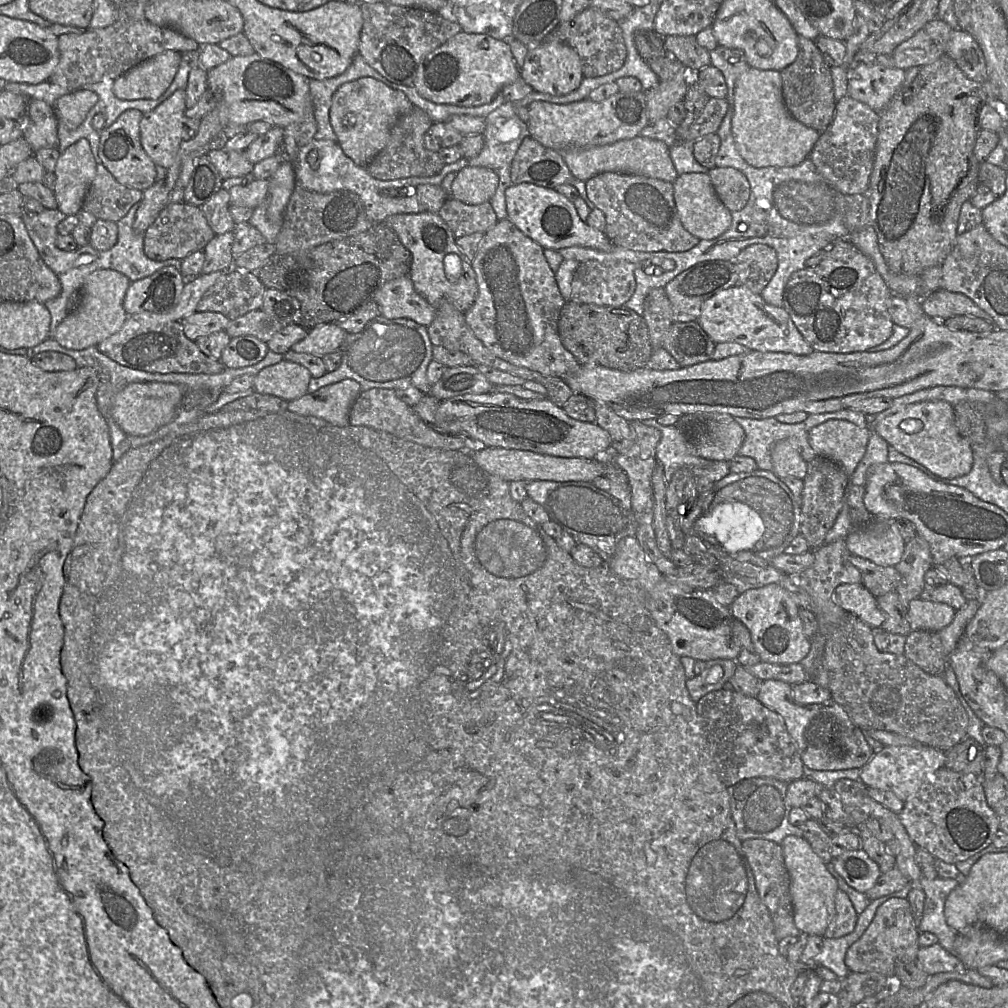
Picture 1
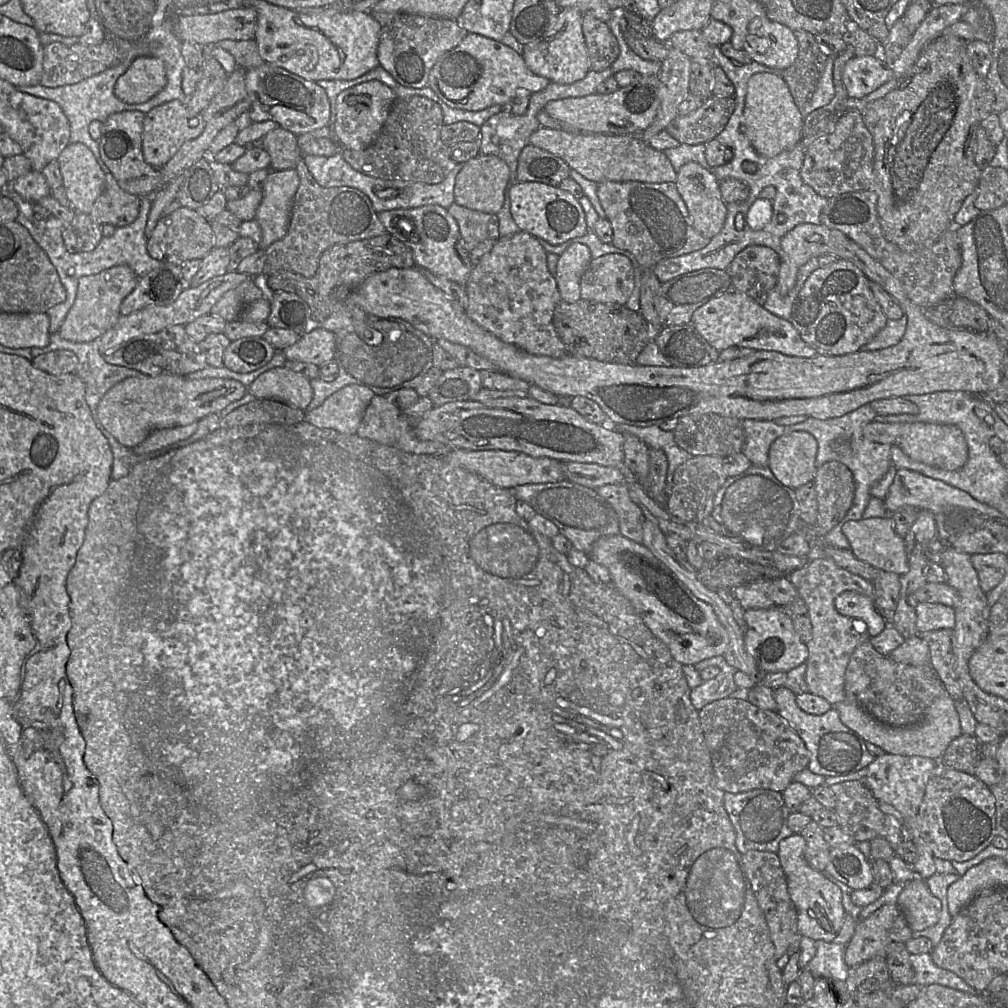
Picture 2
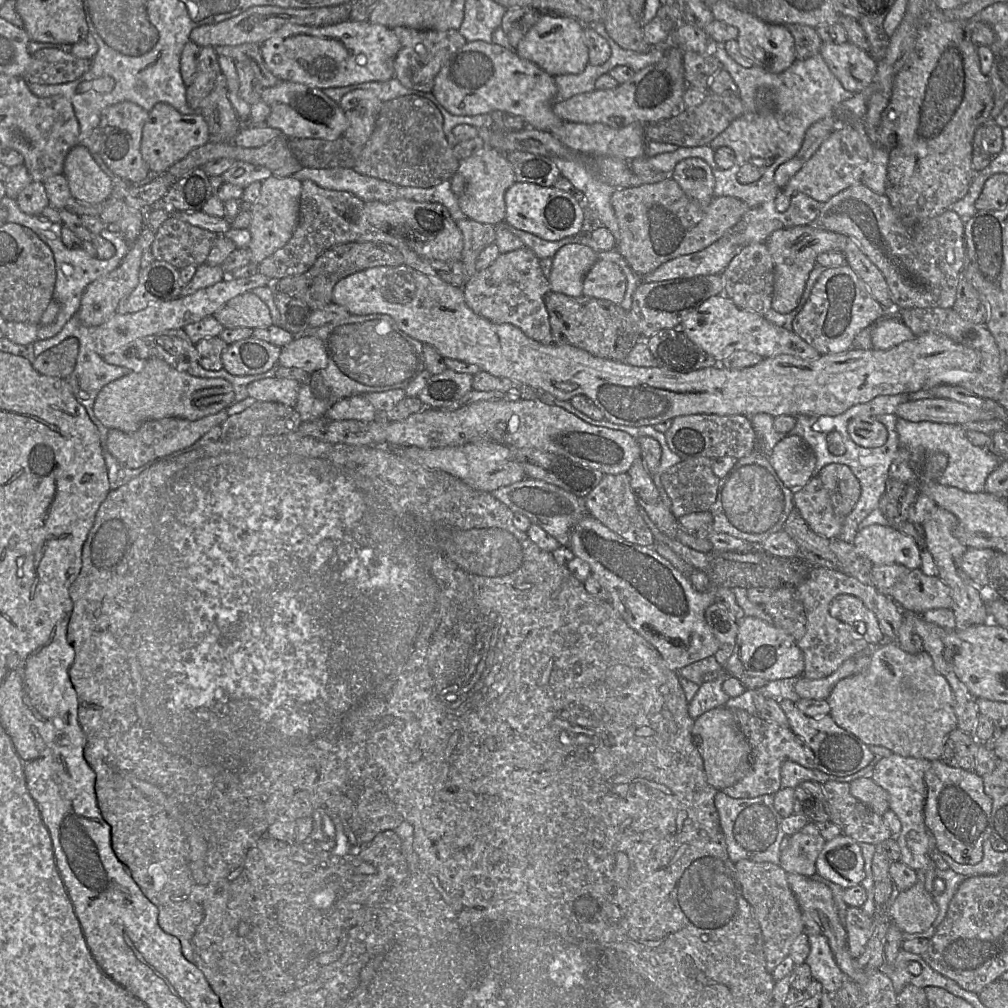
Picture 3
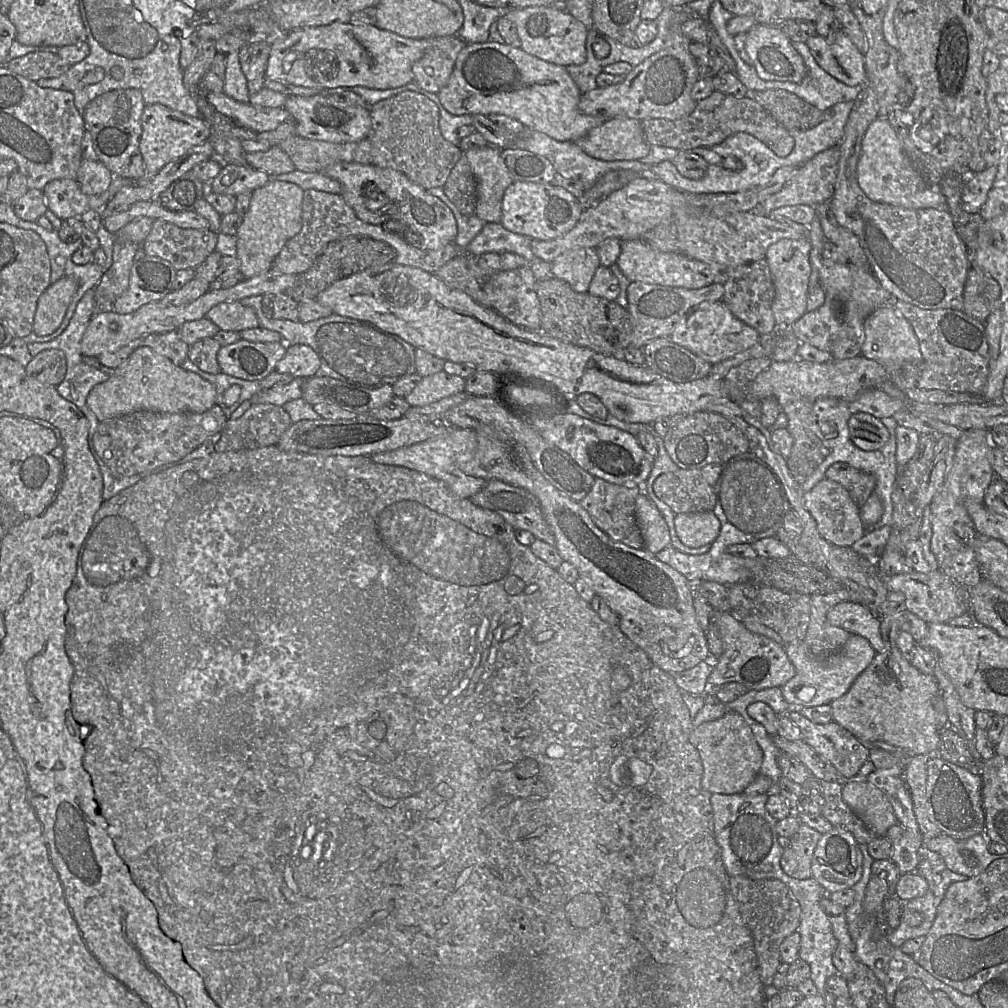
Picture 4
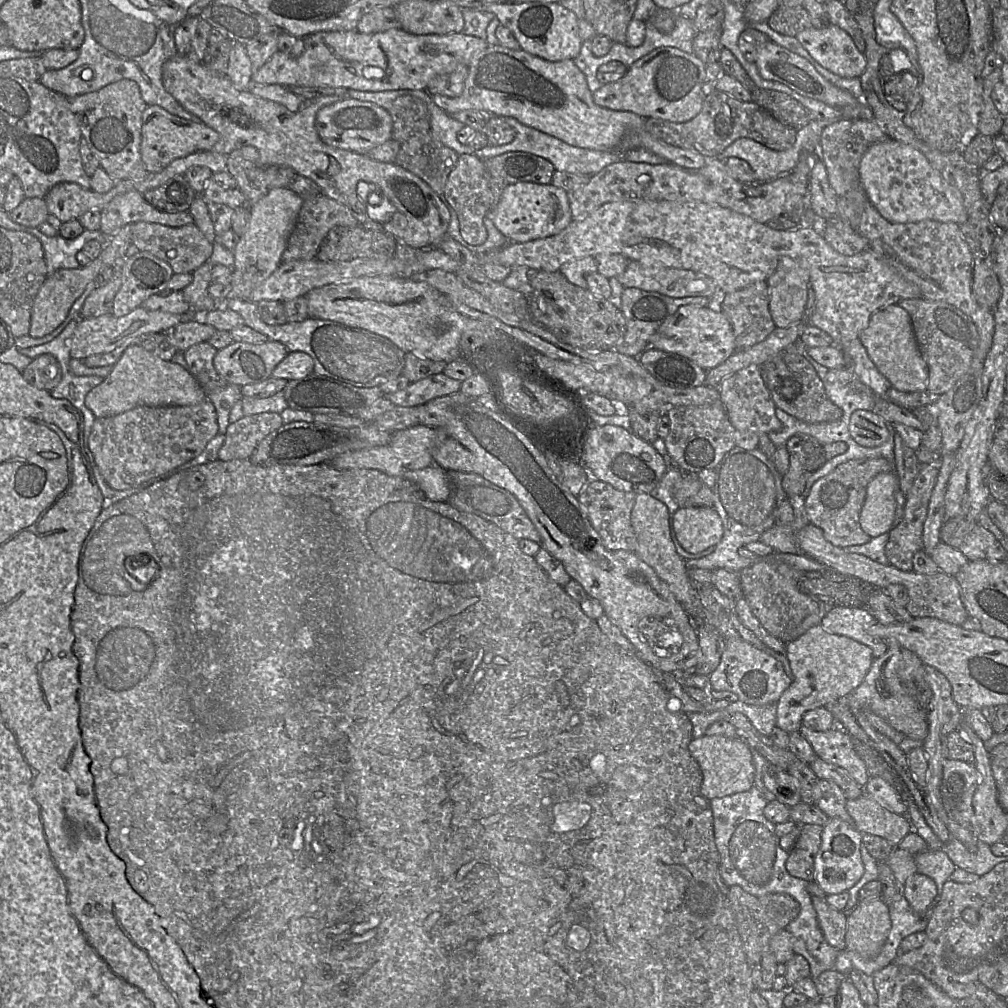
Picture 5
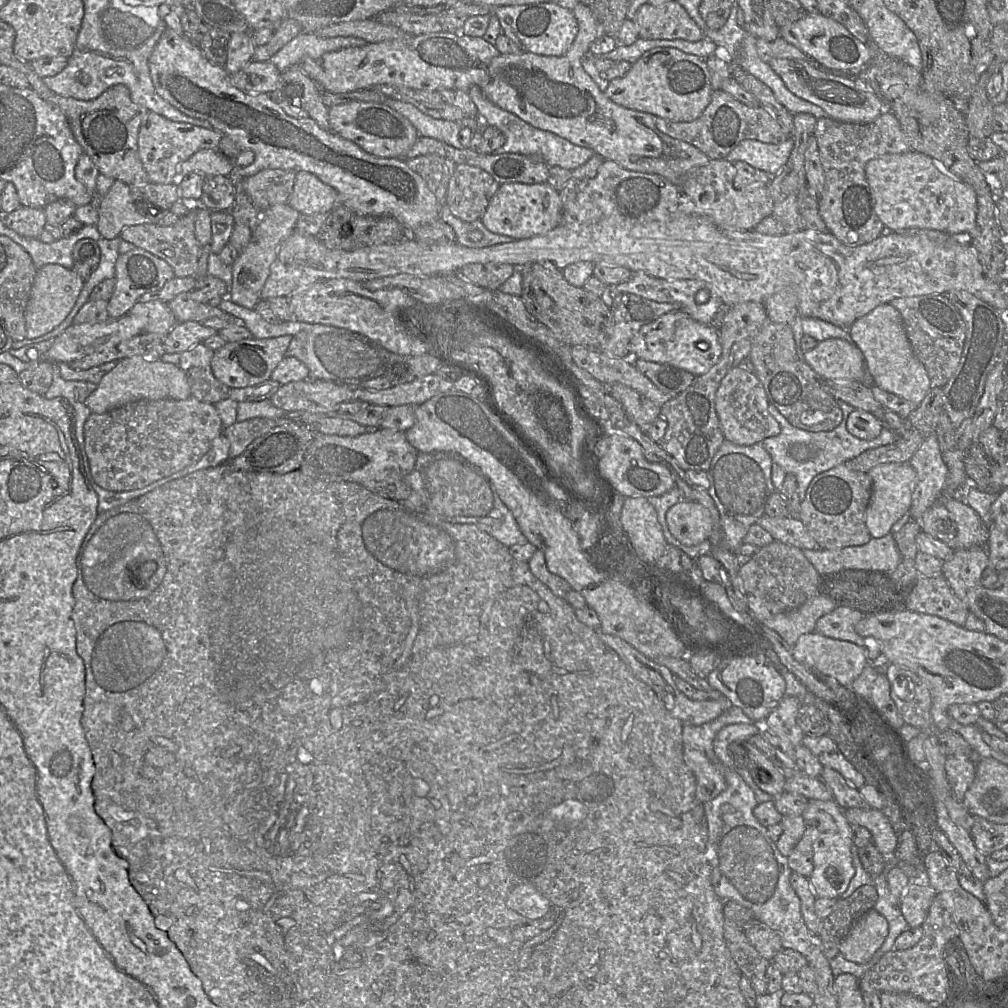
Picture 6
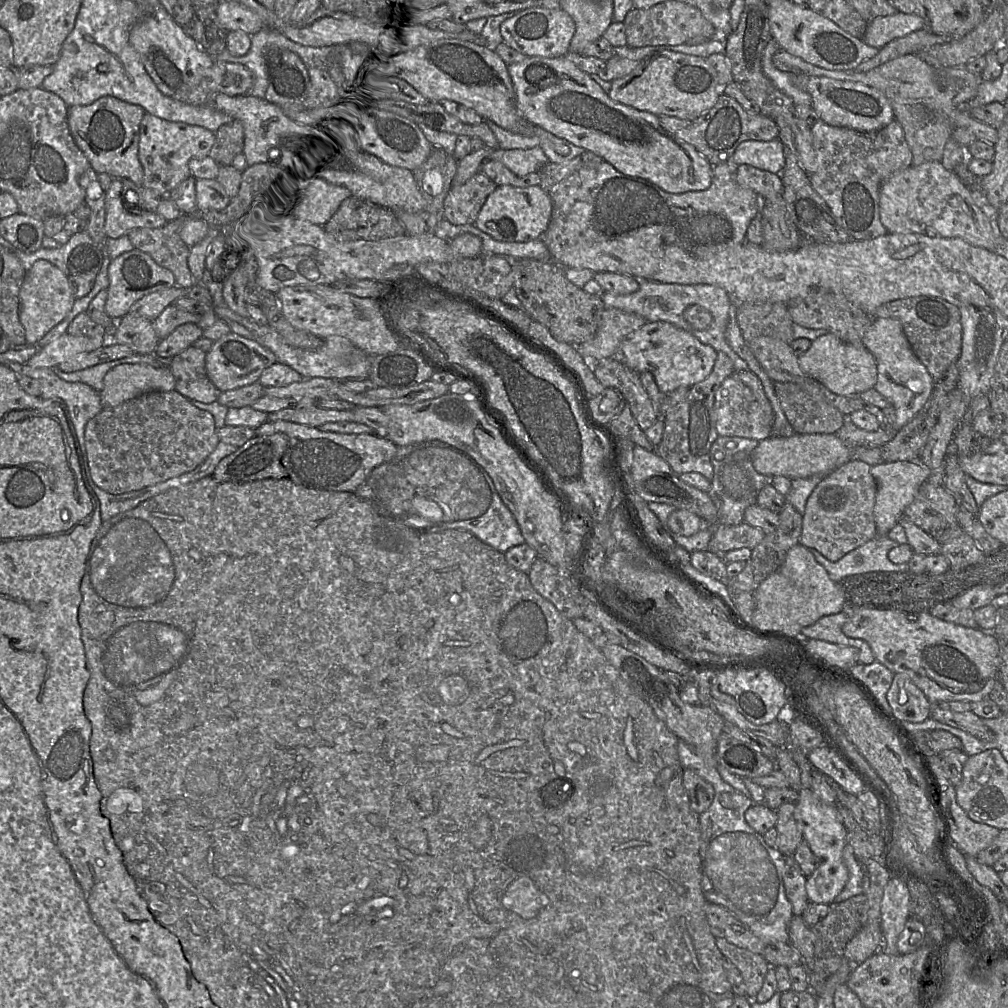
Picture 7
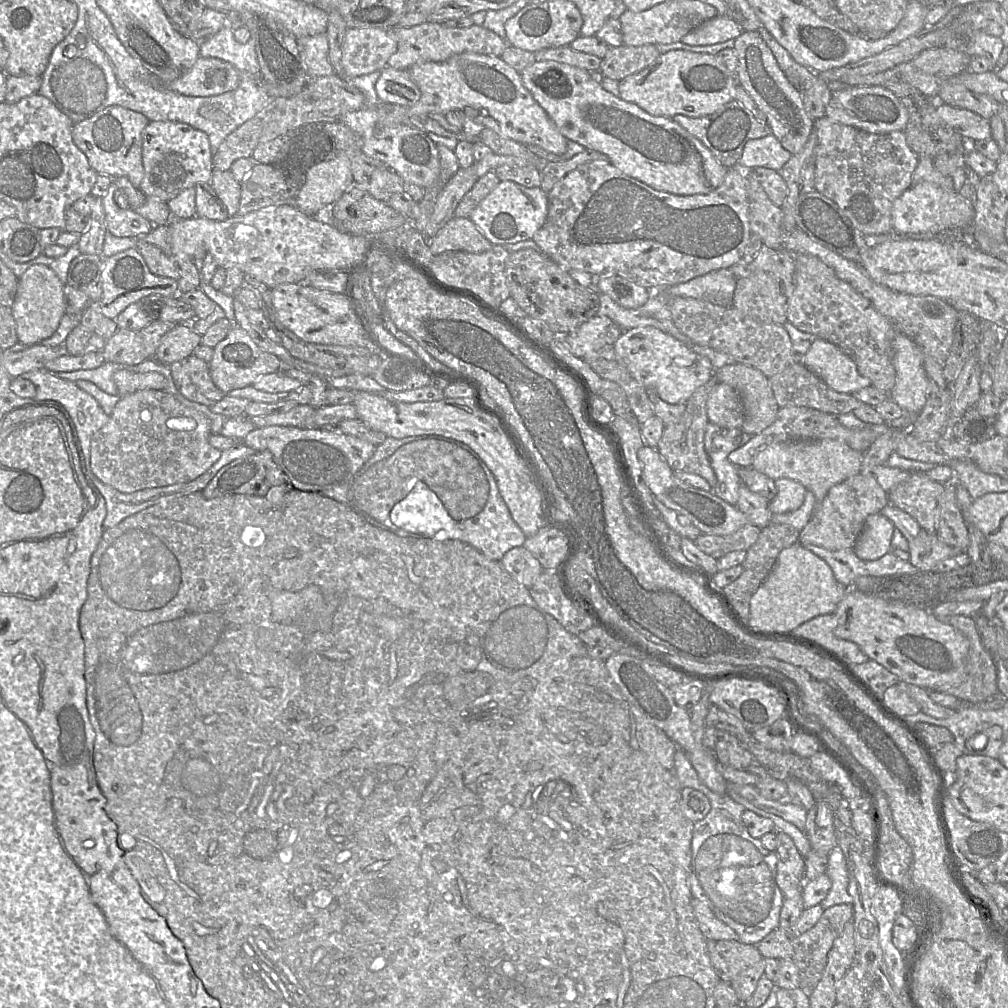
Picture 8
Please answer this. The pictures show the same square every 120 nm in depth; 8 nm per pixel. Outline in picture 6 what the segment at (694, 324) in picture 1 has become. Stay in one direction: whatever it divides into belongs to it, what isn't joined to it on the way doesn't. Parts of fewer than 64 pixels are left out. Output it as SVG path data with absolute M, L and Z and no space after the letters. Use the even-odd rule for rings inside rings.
M637 359L636 368L658 389L668 395L678 395L695 381L694 374L668 364Z

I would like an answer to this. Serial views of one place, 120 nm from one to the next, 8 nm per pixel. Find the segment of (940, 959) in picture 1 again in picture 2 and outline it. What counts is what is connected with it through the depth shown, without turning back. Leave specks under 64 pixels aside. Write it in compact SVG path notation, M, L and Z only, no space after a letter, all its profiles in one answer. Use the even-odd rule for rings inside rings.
M930 953L910 954L910 962L915 972L916 985L924 987L939 984L969 994L981 994L952 971L937 966Z

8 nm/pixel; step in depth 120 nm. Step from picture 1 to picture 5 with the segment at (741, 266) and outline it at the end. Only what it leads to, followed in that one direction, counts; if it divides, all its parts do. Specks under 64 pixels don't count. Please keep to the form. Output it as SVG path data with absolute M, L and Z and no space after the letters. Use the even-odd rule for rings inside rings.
M767 281L750 284L740 290L719 294L719 309L729 320L736 351L762 342L775 328L769 311Z

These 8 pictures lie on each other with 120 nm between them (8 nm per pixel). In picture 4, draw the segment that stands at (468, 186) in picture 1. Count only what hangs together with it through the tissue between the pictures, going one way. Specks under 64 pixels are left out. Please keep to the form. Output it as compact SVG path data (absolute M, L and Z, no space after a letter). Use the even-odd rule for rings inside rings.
M487 145L464 153L477 182L474 215L485 223L499 223L505 190L514 181L501 156L501 150Z

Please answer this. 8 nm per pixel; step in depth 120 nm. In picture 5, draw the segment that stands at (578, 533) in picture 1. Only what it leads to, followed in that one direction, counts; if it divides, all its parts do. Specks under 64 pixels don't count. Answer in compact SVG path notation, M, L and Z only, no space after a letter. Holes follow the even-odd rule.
M447 471L447 473L452 488L452 494L448 502L453 507L494 523L518 540L529 539L536 543L541 543L539 532L512 493L492 484L476 473L460 471Z

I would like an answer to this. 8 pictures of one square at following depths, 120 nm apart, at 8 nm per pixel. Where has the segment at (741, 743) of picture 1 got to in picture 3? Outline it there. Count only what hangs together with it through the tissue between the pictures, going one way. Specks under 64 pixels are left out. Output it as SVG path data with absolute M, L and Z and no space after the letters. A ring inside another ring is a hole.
M732 709L731 712L750 744L752 767L741 780L722 790L726 795L735 799L755 798L765 794L774 795L781 789L781 767L787 760L808 769L817 769L813 751L789 727L768 722L759 715L750 714L742 709Z

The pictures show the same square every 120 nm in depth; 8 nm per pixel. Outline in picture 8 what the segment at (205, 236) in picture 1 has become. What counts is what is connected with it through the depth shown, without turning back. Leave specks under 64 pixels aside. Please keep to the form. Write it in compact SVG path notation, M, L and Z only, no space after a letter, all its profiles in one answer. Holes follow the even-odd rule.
M136 239L135 248L144 258L150 272L156 276L169 277L178 284L178 293L200 288L199 263L185 253L166 253L159 247L144 240Z

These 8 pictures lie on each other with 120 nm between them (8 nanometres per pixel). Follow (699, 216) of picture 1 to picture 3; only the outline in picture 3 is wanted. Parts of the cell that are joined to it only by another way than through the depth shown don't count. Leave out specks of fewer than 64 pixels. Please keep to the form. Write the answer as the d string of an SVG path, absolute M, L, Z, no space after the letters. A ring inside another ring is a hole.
M691 157L678 162L672 178L701 206L708 206L715 197L715 178L712 168L701 158Z

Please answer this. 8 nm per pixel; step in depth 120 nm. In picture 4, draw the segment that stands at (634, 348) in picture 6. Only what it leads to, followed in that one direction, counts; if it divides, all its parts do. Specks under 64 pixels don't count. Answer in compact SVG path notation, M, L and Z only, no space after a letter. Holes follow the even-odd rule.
M703 301L684 314L675 324L669 338L714 365L754 346L761 335L756 329L735 317L723 301Z

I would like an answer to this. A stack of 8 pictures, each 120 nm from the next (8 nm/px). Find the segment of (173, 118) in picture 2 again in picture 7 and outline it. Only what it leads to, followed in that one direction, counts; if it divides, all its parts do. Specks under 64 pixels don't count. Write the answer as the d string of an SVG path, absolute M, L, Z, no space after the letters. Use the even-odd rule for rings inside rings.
M145 113L140 123L138 158L143 167L142 186L166 197L183 180L190 177L189 163L210 154L216 134L207 128L184 122L171 122Z

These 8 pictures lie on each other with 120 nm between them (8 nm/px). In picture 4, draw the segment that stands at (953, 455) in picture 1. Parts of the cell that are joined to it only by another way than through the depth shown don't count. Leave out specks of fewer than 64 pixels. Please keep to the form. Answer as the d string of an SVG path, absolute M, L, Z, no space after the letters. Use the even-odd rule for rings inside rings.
M865 412L853 414L848 420L848 427L851 441L864 451L879 450L890 437L881 419Z

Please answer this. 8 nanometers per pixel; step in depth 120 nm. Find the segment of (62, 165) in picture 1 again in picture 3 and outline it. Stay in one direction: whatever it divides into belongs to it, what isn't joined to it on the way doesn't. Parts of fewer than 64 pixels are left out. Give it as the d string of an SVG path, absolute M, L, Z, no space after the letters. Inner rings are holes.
M78 144L68 152L63 174L74 199L100 204L112 193L111 179L99 167L84 145Z

